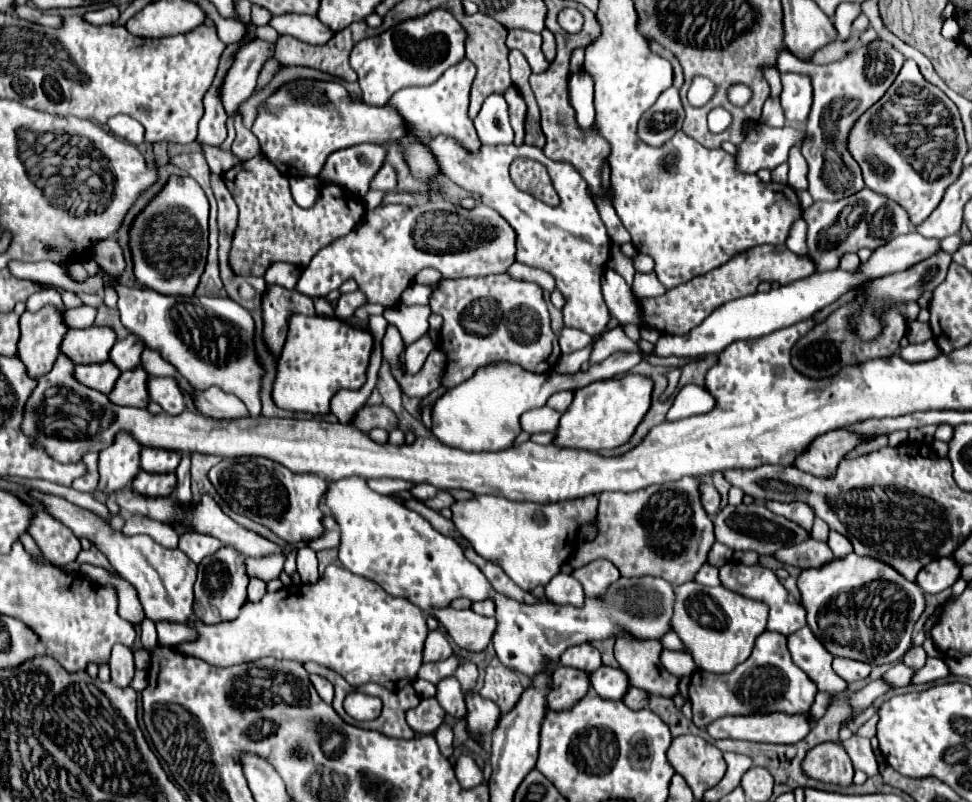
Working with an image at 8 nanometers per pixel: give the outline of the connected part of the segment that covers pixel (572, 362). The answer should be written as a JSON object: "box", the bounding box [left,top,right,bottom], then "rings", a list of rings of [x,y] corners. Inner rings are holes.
{"box":[556,334,602,374],"rings":[[[602,334],[594,336],[594,338],[592,338],[592,344],[586,346],[584,350],[572,352],[572,354],[568,354],[568,356],[560,356],[560,360],[558,360],[558,364],[556,364],[556,370],[558,370],[558,372],[564,372],[564,374],[574,374],[574,372],[578,372],[580,366],[582,366],[584,362],[588,362],[588,358],[590,358],[590,354],[592,354],[592,346],[594,346],[594,342],[600,340],[600,338],[602,338]]]}

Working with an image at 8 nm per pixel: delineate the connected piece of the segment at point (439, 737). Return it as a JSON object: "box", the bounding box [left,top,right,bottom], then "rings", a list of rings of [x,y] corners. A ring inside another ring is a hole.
{"box":[436,724,452,758],"rings":[[[442,724],[438,730],[436,730],[436,742],[440,746],[440,752],[444,758],[450,758],[452,756],[452,730]]]}

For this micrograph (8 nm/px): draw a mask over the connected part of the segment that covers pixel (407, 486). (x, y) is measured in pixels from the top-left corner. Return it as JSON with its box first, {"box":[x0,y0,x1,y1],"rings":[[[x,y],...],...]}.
{"box":[368,478,414,494],"rings":[[[378,478],[378,480],[368,480],[368,486],[380,494],[396,494],[396,492],[408,492],[414,488],[414,484],[406,480],[390,480],[390,478]]]}

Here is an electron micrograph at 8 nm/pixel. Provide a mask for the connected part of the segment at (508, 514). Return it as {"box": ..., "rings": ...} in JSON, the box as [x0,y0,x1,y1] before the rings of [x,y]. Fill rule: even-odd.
{"box":[452,494,598,592],"rings":[[[484,494],[454,502],[452,522],[482,558],[498,564],[522,590],[532,592],[538,584],[548,584],[560,572],[560,566],[574,550],[578,528],[596,520],[596,508],[598,496],[556,504],[534,504]]]}

